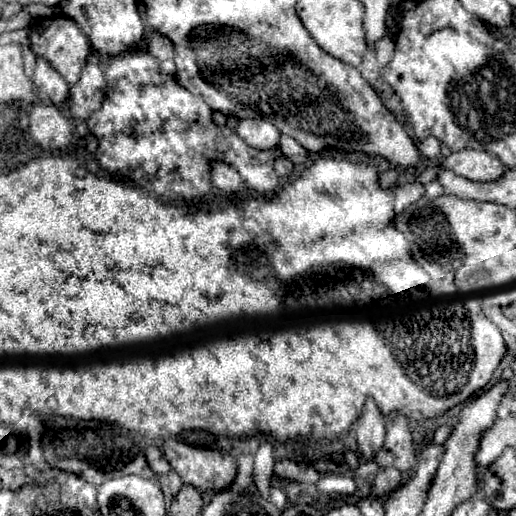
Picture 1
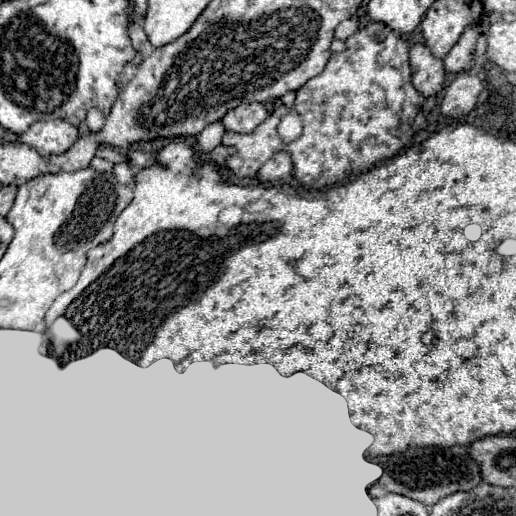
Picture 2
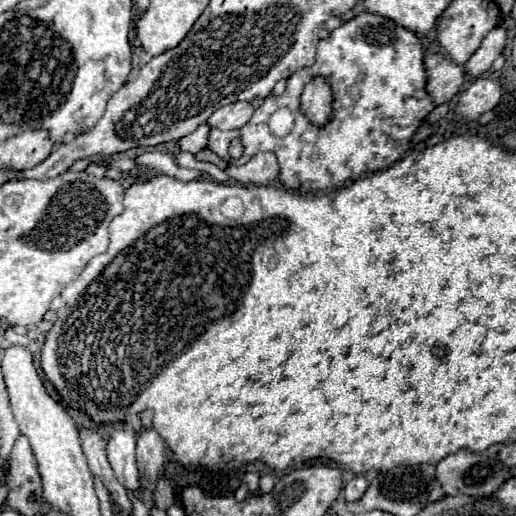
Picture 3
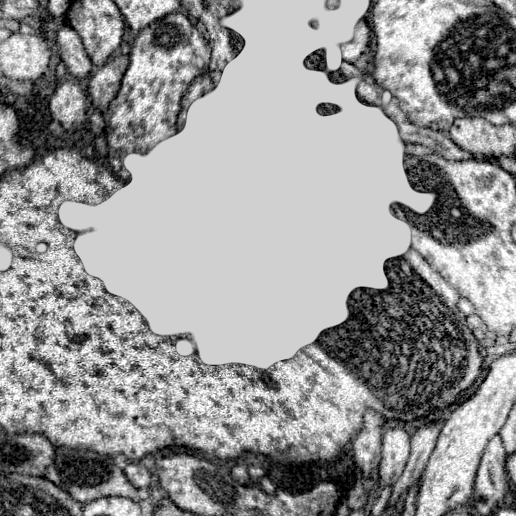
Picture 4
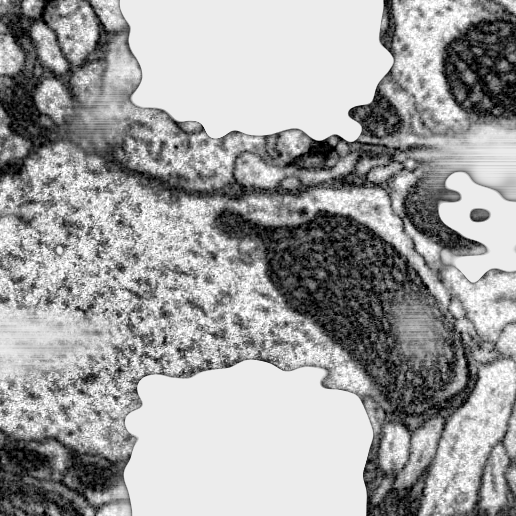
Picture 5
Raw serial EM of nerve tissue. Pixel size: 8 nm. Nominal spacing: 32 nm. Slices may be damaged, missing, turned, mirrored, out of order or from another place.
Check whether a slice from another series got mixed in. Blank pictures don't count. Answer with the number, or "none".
none

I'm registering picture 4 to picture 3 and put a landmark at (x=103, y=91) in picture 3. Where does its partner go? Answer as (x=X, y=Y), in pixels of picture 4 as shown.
(x=402, y=90)

